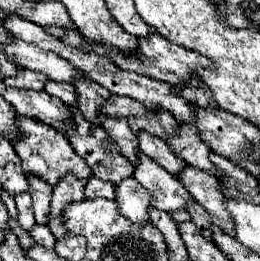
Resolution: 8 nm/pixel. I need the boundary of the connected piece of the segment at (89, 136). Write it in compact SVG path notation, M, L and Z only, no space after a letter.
M74 109L74 151L90 165L94 177L118 185L122 179L134 177L134 165L120 153L120 147L102 127L86 123Z

